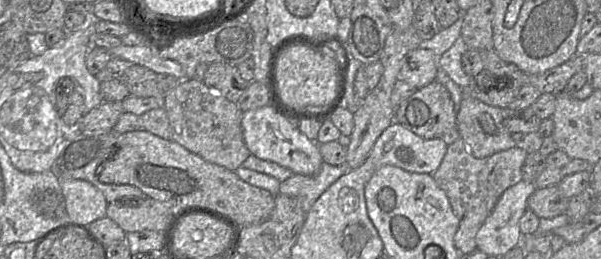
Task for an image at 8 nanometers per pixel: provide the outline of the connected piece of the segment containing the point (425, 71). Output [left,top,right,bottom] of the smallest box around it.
[399,48,438,89]

